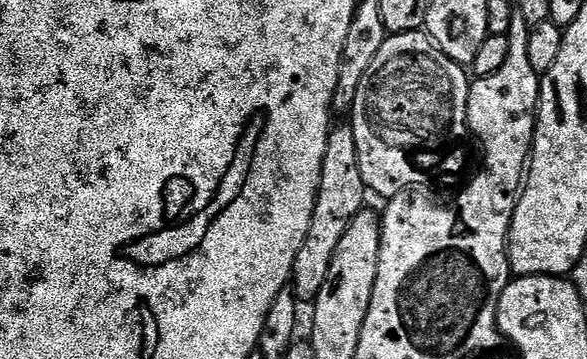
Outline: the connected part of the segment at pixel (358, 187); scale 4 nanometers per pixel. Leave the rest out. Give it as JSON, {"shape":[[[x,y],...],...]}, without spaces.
{"shape":[[[350,125],[335,126],[328,137],[318,196],[312,209],[312,225],[308,225],[308,237],[304,237],[304,245],[300,245],[300,253],[296,253],[294,262],[292,288],[299,300],[312,301],[320,289],[324,289],[324,281],[328,281],[328,265],[332,265],[332,253],[336,253],[336,245],[340,245],[340,237],[344,237],[350,222],[363,210],[366,195],[368,188],[356,157],[354,128]]]}

